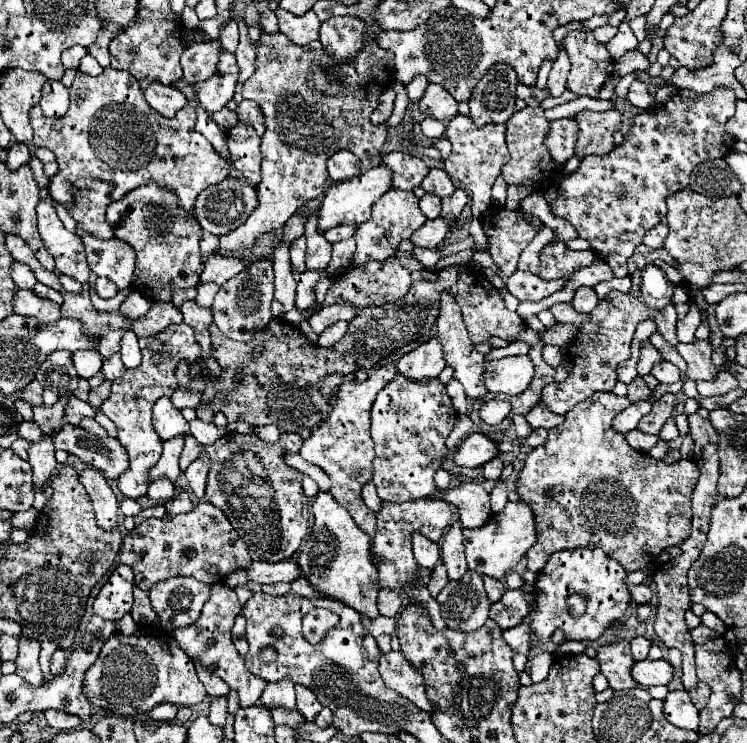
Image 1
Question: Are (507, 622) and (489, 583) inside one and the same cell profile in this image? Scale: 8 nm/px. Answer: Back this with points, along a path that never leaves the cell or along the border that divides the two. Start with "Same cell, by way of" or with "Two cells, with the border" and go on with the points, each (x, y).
Two cells, with the border (491, 605), (498, 602), (498, 600), (501, 600), (502, 596), (504, 595), (504, 592), (507, 589)

